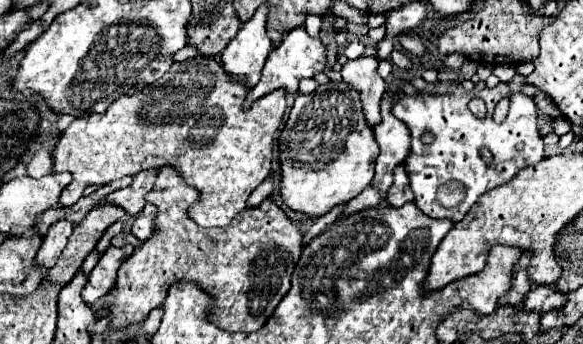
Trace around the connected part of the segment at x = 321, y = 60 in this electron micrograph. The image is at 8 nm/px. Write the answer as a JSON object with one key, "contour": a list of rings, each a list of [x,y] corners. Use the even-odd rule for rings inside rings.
{"contour":[[[296,27],[292,29],[290,33],[284,35],[284,41],[280,47],[274,47],[272,53],[268,55],[268,61],[262,69],[262,79],[258,81],[258,85],[248,91],[244,103],[242,103],[242,109],[250,109],[254,101],[258,101],[262,95],[268,95],[276,89],[284,89],[286,93],[296,93],[298,91],[298,85],[300,85],[300,79],[310,79],[314,77],[316,73],[324,71],[326,67],[326,47],[322,45],[320,39],[312,39],[304,27]]]}

